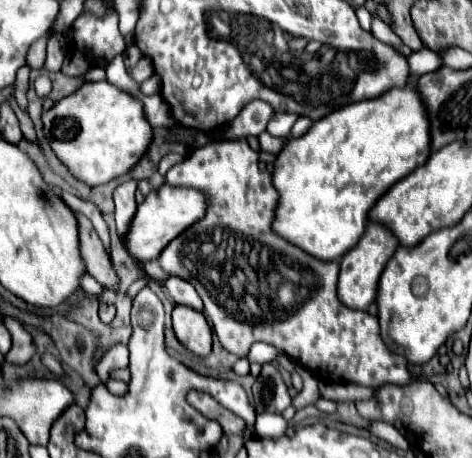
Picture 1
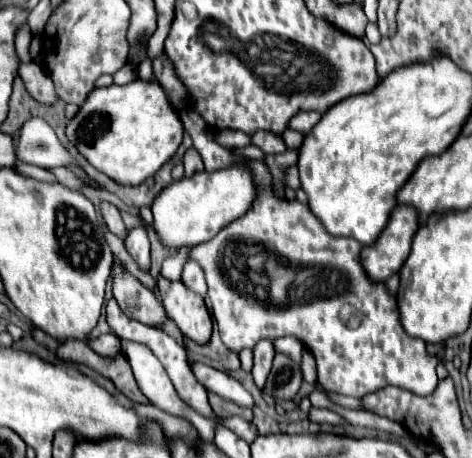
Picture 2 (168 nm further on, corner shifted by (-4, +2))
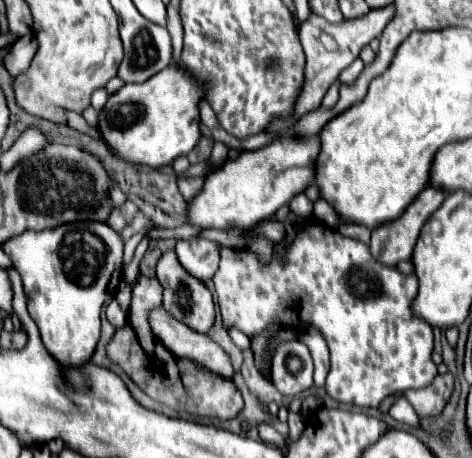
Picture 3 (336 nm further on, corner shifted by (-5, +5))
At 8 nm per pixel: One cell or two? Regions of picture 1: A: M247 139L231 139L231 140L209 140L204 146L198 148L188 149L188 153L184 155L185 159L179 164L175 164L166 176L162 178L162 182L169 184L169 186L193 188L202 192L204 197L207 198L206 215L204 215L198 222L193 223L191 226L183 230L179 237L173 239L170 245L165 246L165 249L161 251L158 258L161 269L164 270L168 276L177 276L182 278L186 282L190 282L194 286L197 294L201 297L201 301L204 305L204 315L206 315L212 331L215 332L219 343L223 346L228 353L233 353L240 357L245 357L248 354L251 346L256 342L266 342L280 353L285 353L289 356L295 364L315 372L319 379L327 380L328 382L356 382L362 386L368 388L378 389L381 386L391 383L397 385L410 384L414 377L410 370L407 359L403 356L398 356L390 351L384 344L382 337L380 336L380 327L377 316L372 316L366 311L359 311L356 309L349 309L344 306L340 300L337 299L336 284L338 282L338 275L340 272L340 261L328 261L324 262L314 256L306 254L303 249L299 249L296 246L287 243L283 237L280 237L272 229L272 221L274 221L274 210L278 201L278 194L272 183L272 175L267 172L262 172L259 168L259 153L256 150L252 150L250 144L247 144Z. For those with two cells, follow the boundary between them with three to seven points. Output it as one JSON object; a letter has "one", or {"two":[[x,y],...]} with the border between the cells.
{"A":"one"}

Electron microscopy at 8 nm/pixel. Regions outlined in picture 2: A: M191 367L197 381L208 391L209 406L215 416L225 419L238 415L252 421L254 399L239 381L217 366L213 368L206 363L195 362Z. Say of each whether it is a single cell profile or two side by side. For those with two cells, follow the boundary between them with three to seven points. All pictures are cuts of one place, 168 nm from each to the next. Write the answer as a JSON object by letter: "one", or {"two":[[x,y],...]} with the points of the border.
{"A":{"two":[[208,391],[211,390],[226,399],[231,399],[241,405],[251,407]]}}

